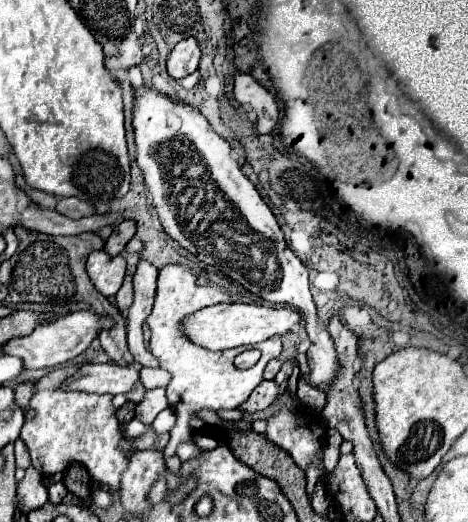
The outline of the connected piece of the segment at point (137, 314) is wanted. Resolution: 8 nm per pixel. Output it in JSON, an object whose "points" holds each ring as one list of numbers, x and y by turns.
{"points":[[139,258,135,276,133,276,133,286,135,286,135,298,133,304,127,312,127,336,129,336,129,350,135,358,137,364,147,366,147,368,159,368,159,360,145,350,143,344,143,320,149,316,153,298,155,298,155,284,157,280,157,270,151,266,151,262,145,262,145,258]]}

